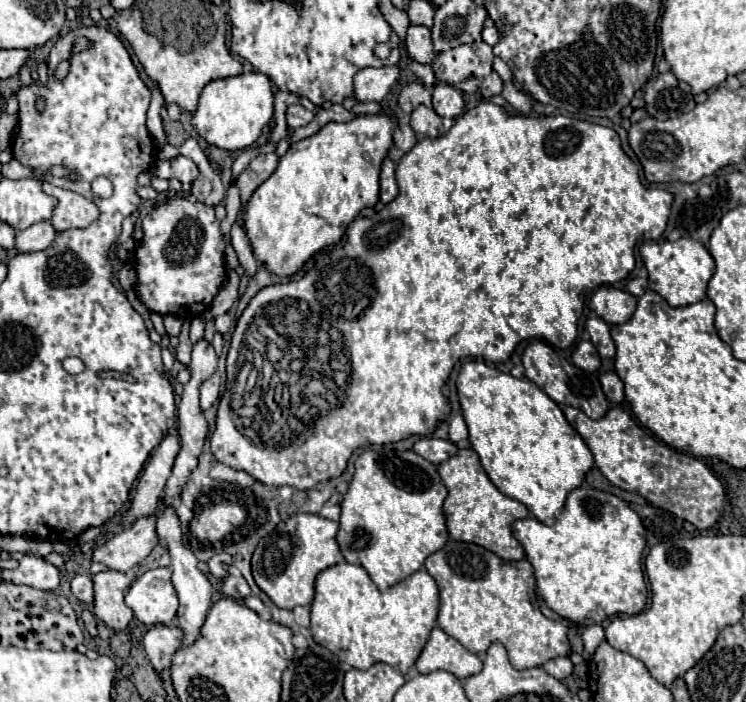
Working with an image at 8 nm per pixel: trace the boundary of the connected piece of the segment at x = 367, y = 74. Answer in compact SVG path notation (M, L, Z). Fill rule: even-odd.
M397 66L359 70L353 80L355 100L357 102L381 102L389 94L397 78L399 78Z

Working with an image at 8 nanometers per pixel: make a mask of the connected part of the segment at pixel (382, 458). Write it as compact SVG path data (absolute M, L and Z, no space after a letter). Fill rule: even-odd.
M375 446L365 450L355 460L355 474L349 482L347 492L341 500L341 518L339 518L339 532L337 544L343 558L351 564L361 564L369 578L375 582L379 590L385 590L419 568L429 554L441 550L447 542L447 526L441 514L443 500L447 498L447 488L443 486L437 466L415 454L413 450L395 450L393 446Z

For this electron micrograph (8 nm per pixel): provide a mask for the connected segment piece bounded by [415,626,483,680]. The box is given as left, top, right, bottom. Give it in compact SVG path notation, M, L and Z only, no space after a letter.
M435 626L415 666L421 674L429 674L433 670L447 670L463 680L471 674L477 674L483 662L477 654L471 654L455 638L451 638L439 626Z

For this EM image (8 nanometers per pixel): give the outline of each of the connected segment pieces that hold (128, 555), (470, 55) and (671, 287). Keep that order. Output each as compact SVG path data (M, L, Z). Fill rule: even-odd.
M155 512L153 516L147 516L147 518L139 518L133 526L125 528L123 532L119 532L117 536L109 538L107 542L103 542L101 546L97 546L93 550L93 562L101 562L105 566L109 566L111 570L117 570L117 572L129 572L133 566L137 566L143 558L149 556L149 552L155 548L155 544L159 542L157 540L157 532L155 532L155 516L159 512Z
M471 42L441 52L433 60L439 82L447 82L465 94L475 94L485 76L493 70L493 48L485 42Z
M661 238L641 244L639 252L649 272L649 288L661 294L669 302L669 306L689 306L705 298L707 282L713 276L715 262L703 244L693 238L679 238L675 242Z

